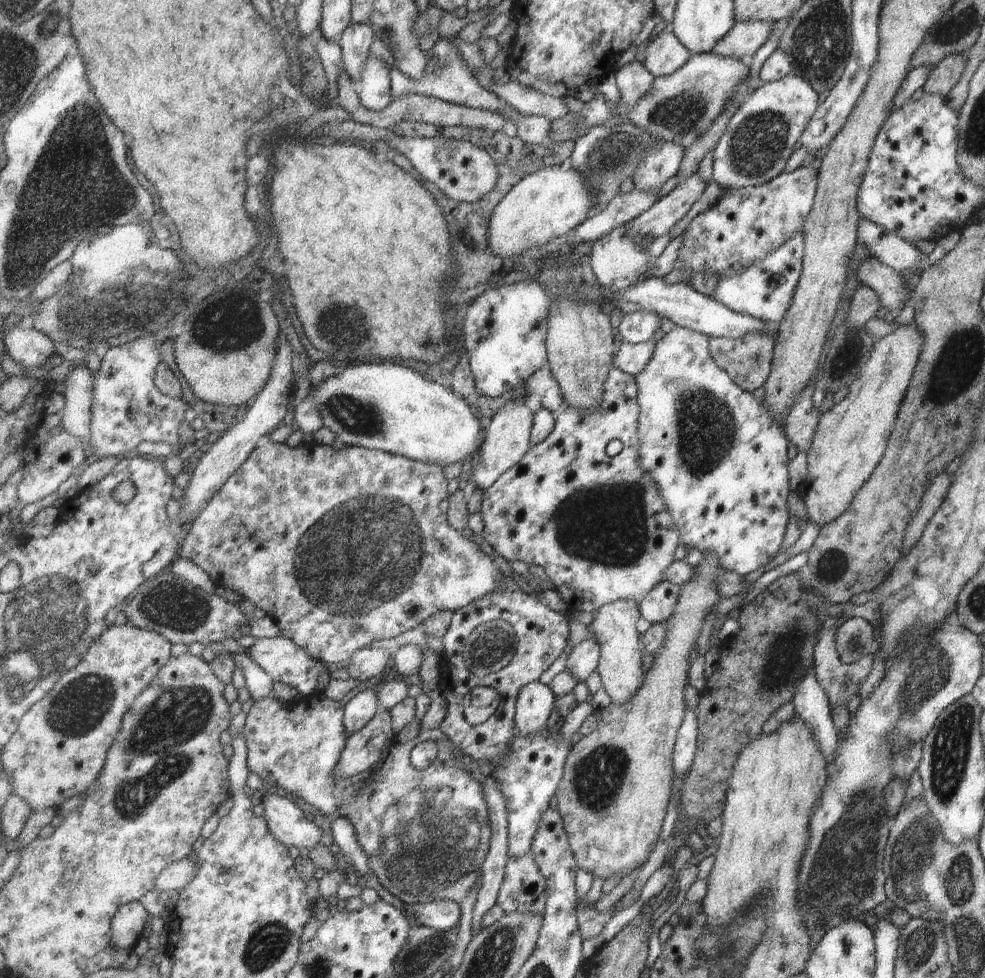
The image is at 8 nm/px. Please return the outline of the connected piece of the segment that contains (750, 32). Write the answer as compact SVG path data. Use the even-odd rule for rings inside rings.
M735 21L730 32L711 48L713 56L748 61L754 52L771 36L772 24L765 21Z

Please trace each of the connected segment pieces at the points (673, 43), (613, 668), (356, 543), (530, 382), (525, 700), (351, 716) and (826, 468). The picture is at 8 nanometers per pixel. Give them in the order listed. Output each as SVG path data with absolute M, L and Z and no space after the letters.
M670 28L657 29L646 45L644 64L656 77L677 72L693 55Z
M617 600L607 604L596 612L590 623L590 631L601 646L601 660L598 674L602 686L615 704L625 704L641 690L645 682L646 671L643 670L642 640L637 632L637 622L641 618L640 606L631 600Z
M265 439L257 447L247 462L221 487L211 498L207 508L195 520L187 534L181 538L179 557L187 558L204 570L213 580L215 586L230 588L241 594L243 598L255 603L258 609L271 616L283 632L287 640L293 640L299 648L303 648L311 658L323 662L325 666L347 662L359 650L376 640L393 640L399 634L417 628L439 610L455 612L465 608L471 602L497 592L503 582L503 574L499 571L493 558L487 556L481 548L483 545L473 542L467 532L455 530L447 522L449 510L449 492L443 466L413 460L401 455L391 454L383 450L365 447L347 446L335 450L331 445L315 442L302 443L291 448L287 443L276 443Z
M550 368L538 370L531 378L524 382L527 394L538 394L542 406L551 412L563 412L565 398L561 392L559 382L555 380Z
M534 681L523 688L516 703L516 728L519 729L521 736L533 736L551 724L547 720L553 714L553 708L556 705L555 700L557 701L557 698L555 698L553 690L541 682Z
M365 688L363 692L358 692L346 704L344 723L349 739L352 734L359 732L361 728L365 728L371 720L375 720L379 710L381 710L381 704L378 690Z
M899 325L891 334L873 342L867 362L861 366L855 380L847 387L847 395L843 400L833 404L827 412L818 414L817 426L811 438L811 446L806 454L806 475L794 491L803 500L807 514L807 524L816 524L820 529L825 524L833 522L841 516L861 485L871 476L876 464L881 460L885 446L895 422L895 412L903 400L903 394L911 378L913 368L921 350L921 334L915 330L915 325Z

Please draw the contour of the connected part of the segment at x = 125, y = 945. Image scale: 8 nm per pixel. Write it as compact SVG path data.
M139 901L124 904L111 923L113 945L121 950L135 950L147 918L149 914Z

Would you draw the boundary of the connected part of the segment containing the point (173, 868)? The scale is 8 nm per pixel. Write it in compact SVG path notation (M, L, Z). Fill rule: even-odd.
M187 858L170 864L161 872L161 876L155 882L154 890L160 892L173 892L180 893L186 886L195 880L197 876L197 860Z

